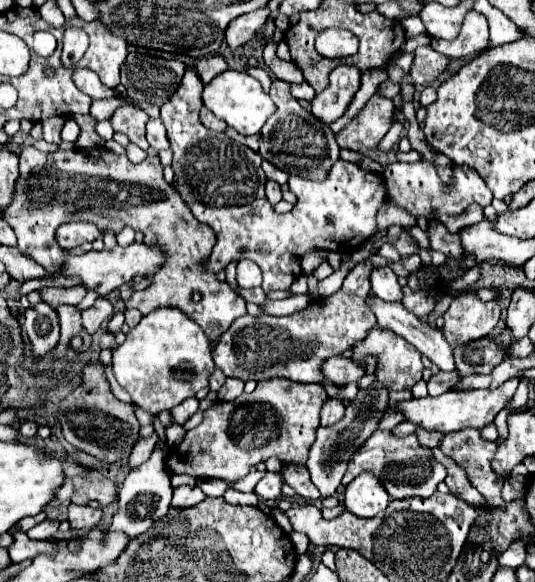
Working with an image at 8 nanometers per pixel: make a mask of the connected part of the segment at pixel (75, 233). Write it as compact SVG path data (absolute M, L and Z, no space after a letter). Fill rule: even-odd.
M68 222L68 224L60 226L56 232L56 240L64 250L70 250L84 242L94 242L100 236L102 236L102 232L98 230L98 226L88 224L88 222Z

